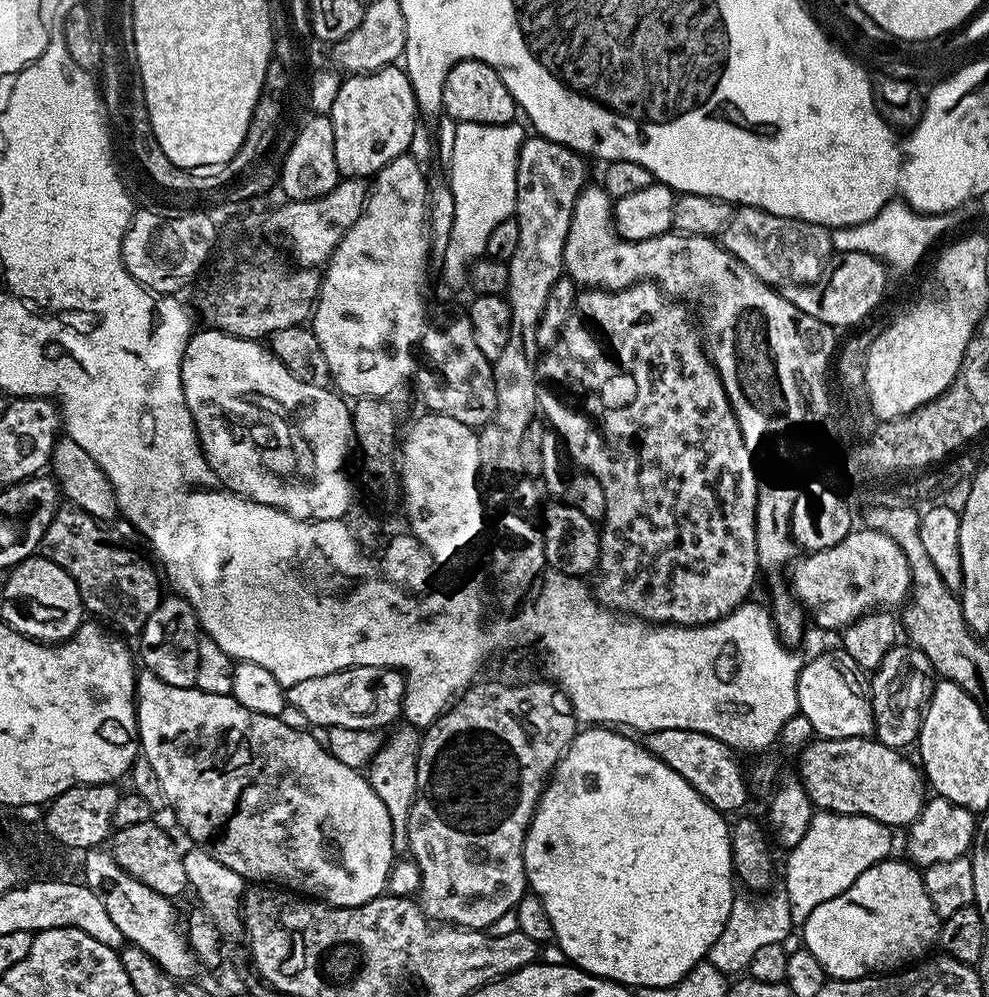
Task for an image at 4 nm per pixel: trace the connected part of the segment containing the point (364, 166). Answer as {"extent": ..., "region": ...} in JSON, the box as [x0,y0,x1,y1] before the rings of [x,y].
{"extent":[330,66,418,178],"region":[[[400,66],[344,78],[330,115],[334,126],[334,158],[344,178],[375,177],[390,161],[409,151],[418,127],[414,90],[407,72]]]}

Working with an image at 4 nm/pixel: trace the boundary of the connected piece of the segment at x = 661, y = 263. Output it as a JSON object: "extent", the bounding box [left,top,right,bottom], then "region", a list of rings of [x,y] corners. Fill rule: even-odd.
{"extent":[564,183,713,298],"region":[[[589,183],[578,194],[574,202],[574,214],[570,218],[570,234],[566,234],[566,246],[564,247],[564,272],[573,284],[595,286],[610,292],[617,292],[641,282],[651,282],[658,284],[665,296],[676,298],[691,294],[692,280],[711,278],[713,237],[685,236],[684,233],[673,230],[645,240],[623,240],[616,233],[616,223],[612,217],[613,207],[612,197],[606,194],[606,190],[599,183]]]}

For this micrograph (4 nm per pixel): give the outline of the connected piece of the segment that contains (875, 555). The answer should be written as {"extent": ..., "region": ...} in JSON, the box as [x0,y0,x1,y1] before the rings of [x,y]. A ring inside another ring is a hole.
{"extent":[791,526,912,630],"region":[[[864,526],[849,532],[838,546],[813,552],[795,561],[791,591],[804,605],[805,613],[820,628],[843,630],[861,620],[866,613],[892,610],[909,599],[912,579],[906,554],[886,534]]]}

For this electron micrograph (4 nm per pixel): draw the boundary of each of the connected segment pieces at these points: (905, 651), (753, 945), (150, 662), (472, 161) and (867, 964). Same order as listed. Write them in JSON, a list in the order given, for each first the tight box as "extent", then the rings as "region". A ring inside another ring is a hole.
[{"extent":[869,644,935,751],"region":[[[908,644],[893,645],[869,681],[875,739],[896,751],[907,749],[911,743],[913,745],[919,739],[923,712],[935,685],[935,672],[921,651]]]},{"extent":[707,891,794,974],"region":[[[769,891],[767,894],[737,895],[733,899],[730,918],[718,942],[714,942],[714,946],[708,952],[707,963],[725,974],[743,973],[750,966],[754,954],[758,954],[758,950],[763,950],[765,946],[784,944],[787,941],[787,936],[794,931],[790,902],[783,891],[774,891]]]},{"extent":[138,594,202,688],"region":[[[172,594],[161,600],[158,610],[150,614],[146,626],[138,633],[138,640],[140,640],[138,656],[142,664],[144,659],[143,667],[158,678],[162,678],[162,682],[170,686],[190,688],[195,685],[198,678],[201,639],[202,629],[194,606],[183,596]]]},{"extent":[442,122,526,292],"region":[[[518,122],[510,124],[457,123],[454,136],[454,150],[450,158],[450,178],[448,185],[454,198],[455,214],[450,240],[442,253],[442,280],[452,292],[460,292],[469,287],[471,267],[484,256],[487,239],[493,233],[498,222],[509,219],[516,209],[517,198],[517,158],[526,139],[526,131]]]},{"extent":[802,858,941,980],"region":[[[889,858],[878,862],[874,866],[870,866],[870,870],[866,870],[862,874],[858,874],[858,878],[846,890],[842,890],[842,894],[838,894],[834,898],[830,898],[826,902],[822,902],[822,906],[818,906],[804,919],[802,931],[804,931],[803,947],[807,948],[810,954],[814,954],[814,958],[818,958],[818,962],[822,962],[825,973],[834,980],[857,980],[863,976],[871,976],[873,974],[888,974],[893,970],[903,969],[905,966],[915,965],[917,962],[923,961],[929,955],[928,952],[937,943],[940,934],[941,917],[937,916],[934,906],[930,902],[930,896],[926,894],[926,886],[924,885],[923,875],[911,863],[905,862],[903,859],[895,860]]]}]

